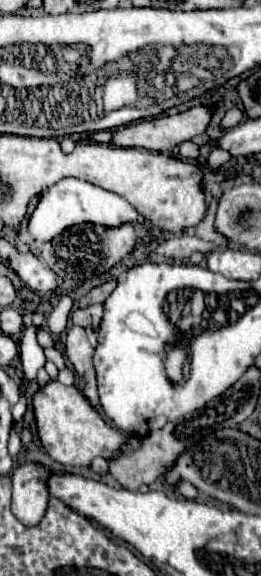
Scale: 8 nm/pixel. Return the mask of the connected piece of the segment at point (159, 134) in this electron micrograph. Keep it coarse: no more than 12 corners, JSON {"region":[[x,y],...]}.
{"region":[[194,106],[174,116],[116,128],[112,144],[172,152],[202,134],[210,110]]}

